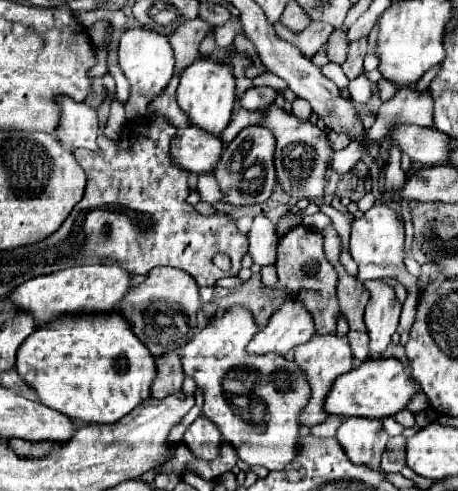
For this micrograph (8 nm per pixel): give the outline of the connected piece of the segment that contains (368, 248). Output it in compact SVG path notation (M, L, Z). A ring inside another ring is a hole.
M376 203L362 217L354 219L352 235L350 235L350 255L358 263L358 269L360 269L358 281L360 283L364 283L368 279L394 277L394 279L398 279L406 287L408 299L404 301L402 317L400 317L400 327L402 327L400 343L406 345L406 341L410 337L412 323L414 323L416 305L418 305L418 287L416 287L416 279L404 267L404 225L402 225L402 221L398 221L396 211L386 207L386 205L378 205Z

